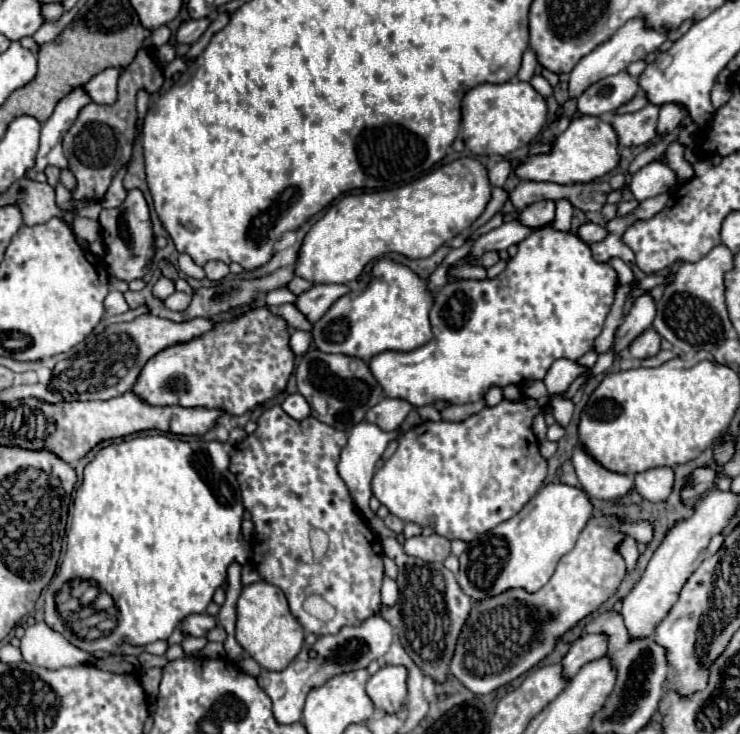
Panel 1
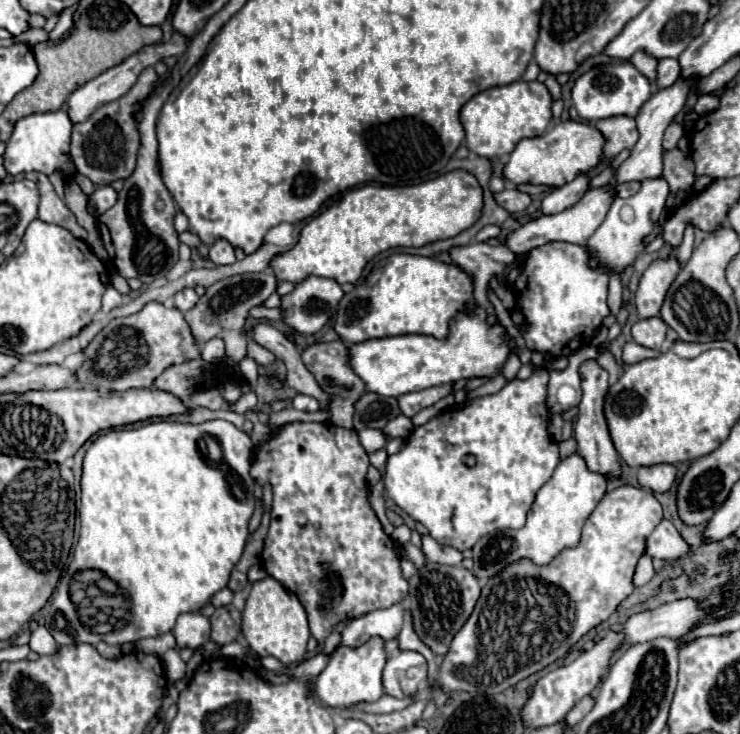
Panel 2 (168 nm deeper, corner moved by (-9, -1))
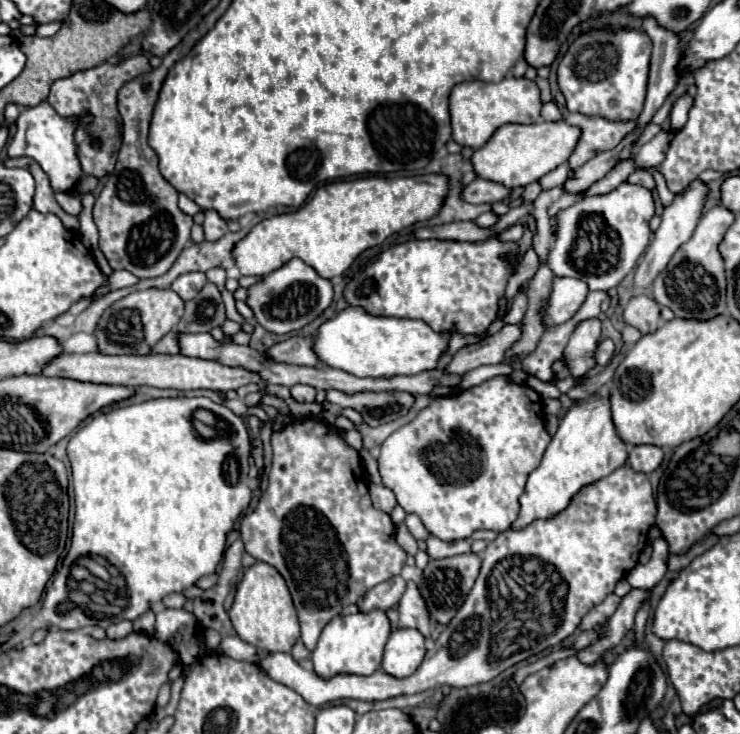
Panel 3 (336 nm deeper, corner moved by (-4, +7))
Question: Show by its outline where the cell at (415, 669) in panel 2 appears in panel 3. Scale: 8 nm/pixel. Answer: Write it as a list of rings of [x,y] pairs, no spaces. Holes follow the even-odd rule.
[[[396,629],[386,643],[382,669],[398,677],[412,675],[418,669],[418,663],[422,663],[424,653],[426,653],[426,643],[420,631]]]

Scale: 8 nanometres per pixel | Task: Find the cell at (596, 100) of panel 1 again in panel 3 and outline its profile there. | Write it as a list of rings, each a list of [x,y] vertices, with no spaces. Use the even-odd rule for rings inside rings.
[[[596,29],[576,37],[558,65],[558,85],[570,113],[634,121],[642,113],[652,41],[642,29]]]

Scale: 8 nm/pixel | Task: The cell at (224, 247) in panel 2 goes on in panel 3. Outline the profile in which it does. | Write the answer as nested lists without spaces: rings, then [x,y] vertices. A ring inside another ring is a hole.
[[[204,211],[206,219],[204,219],[204,233],[206,233],[206,239],[208,241],[216,241],[220,239],[228,227],[226,227],[226,221],[216,213],[216,211]]]

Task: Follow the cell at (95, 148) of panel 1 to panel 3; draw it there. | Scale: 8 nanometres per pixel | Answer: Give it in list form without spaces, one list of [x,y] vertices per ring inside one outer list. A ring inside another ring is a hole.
[[[136,55],[136,57],[128,57],[120,63],[102,63],[98,67],[74,73],[72,77],[54,81],[50,95],[48,95],[48,103],[60,115],[64,115],[64,117],[84,115],[84,113],[94,115],[94,121],[90,123],[88,129],[76,131],[78,157],[80,157],[80,163],[82,163],[82,169],[86,175],[94,175],[100,179],[100,177],[106,177],[114,171],[118,147],[122,143],[122,123],[120,123],[122,119],[120,119],[118,109],[116,109],[116,93],[120,91],[120,87],[124,83],[146,73],[148,69],[150,69],[150,63],[148,63],[146,55]]]

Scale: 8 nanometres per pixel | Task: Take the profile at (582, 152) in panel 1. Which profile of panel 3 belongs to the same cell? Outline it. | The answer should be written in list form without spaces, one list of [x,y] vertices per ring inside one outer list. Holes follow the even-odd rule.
[[[538,121],[532,125],[502,125],[496,129],[496,133],[484,143],[484,147],[476,149],[470,157],[472,169],[476,177],[500,183],[508,189],[526,187],[532,181],[538,181],[558,165],[566,163],[570,157],[570,151],[574,151],[574,143],[578,141],[578,127],[568,125],[566,121],[560,123],[548,123]]]

